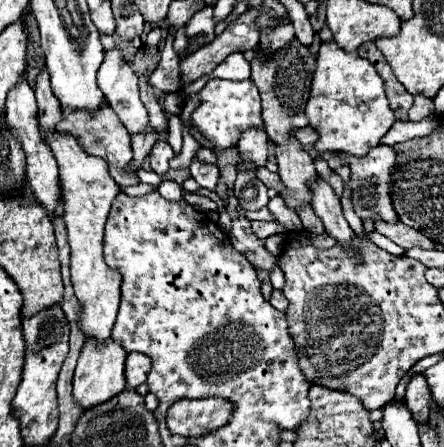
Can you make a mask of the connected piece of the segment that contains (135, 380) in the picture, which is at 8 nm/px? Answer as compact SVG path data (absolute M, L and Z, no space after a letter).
M130 352L126 356L126 388L128 390L134 390L138 384L144 384L146 382L146 376L150 372L150 358L146 354L140 354L140 352Z

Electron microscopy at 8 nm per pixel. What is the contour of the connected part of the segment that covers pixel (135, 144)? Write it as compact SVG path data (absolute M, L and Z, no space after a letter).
M140 132L140 134L134 134L132 136L132 154L134 154L134 160L128 168L132 168L132 172L138 172L150 152L150 148L154 146L156 142L156 132Z

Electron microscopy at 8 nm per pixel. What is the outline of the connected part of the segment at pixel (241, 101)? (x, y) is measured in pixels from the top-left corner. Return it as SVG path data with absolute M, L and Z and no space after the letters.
M210 78L206 86L198 92L198 98L200 104L192 112L190 120L202 132L202 136L212 144L212 148L226 150L230 146L236 146L242 132L246 132L248 128L264 130L264 122L260 116L260 96L252 80L232 82L232 80Z

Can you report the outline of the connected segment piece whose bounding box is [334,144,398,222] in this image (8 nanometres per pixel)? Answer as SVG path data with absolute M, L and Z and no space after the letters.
M380 144L376 148L372 148L372 152L368 154L368 158L356 158L352 154L334 154L338 156L348 168L350 168L350 190L352 190L352 206L354 212L366 220L374 220L374 216L380 216L386 222L398 222L396 210L392 208L392 198L390 198L390 184L392 184L392 168L396 166L396 152L394 148Z

